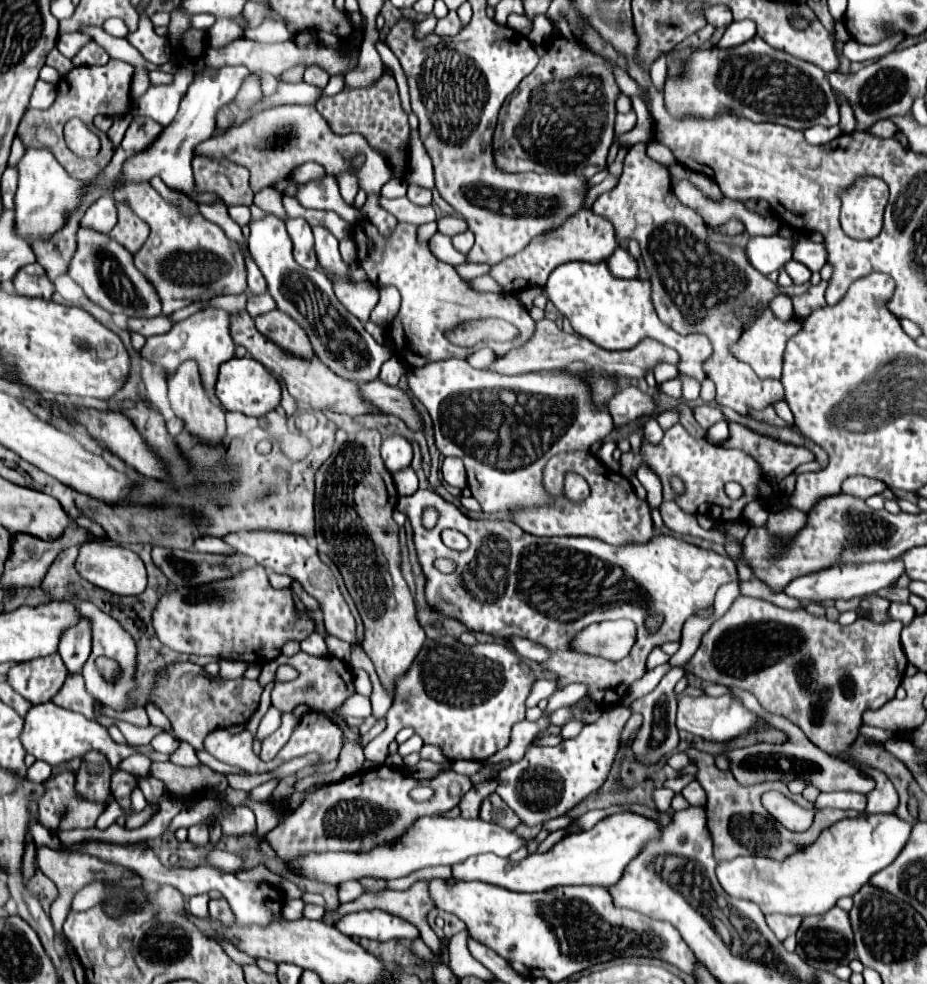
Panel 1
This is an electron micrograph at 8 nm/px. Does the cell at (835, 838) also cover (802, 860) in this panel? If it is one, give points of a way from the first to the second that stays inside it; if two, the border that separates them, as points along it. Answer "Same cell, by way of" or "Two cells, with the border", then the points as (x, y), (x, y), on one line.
Same cell, by way of (824, 856)

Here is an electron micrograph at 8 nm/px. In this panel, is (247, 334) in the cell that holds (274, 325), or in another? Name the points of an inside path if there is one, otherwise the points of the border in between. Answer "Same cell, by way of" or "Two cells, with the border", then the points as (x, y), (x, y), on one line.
Two cells, with the border (254, 319), (255, 327), (265, 337), (273, 341), (274, 344), (281, 347), (281, 349), (306, 360), (316, 358)

